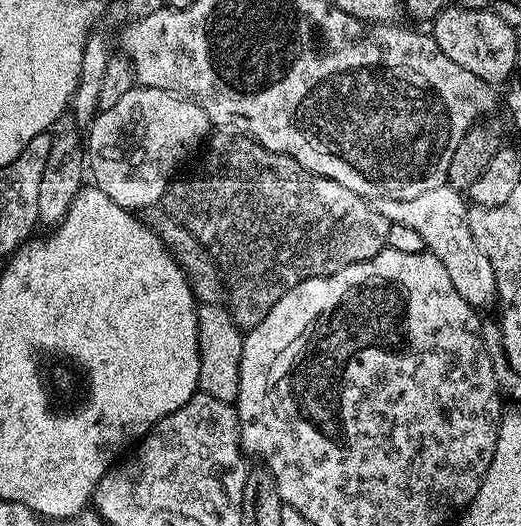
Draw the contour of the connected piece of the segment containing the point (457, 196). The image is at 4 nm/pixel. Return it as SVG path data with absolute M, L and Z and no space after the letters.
M443 183L435 186L435 190L421 194L421 200L417 200L413 208L409 208L409 214L404 216L401 224L419 235L426 249L437 256L439 262L443 262L455 290L459 290L463 299L472 304L474 309L482 310L481 308L497 300L497 279L491 262L485 257L484 250L477 245L469 229L470 211L466 197L449 183Z

